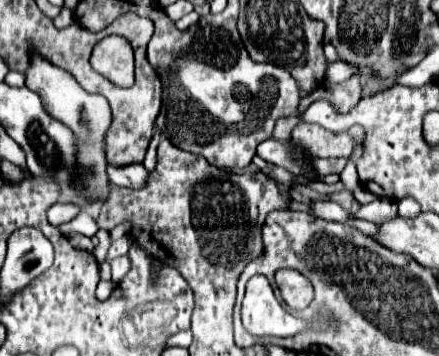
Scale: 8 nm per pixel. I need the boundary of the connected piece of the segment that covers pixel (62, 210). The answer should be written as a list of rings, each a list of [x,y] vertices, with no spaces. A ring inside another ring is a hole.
[[[56,203],[56,205],[52,205],[48,209],[48,221],[58,227],[62,223],[68,223],[72,217],[76,217],[78,211],[80,209],[76,205],[72,205],[72,203]]]

